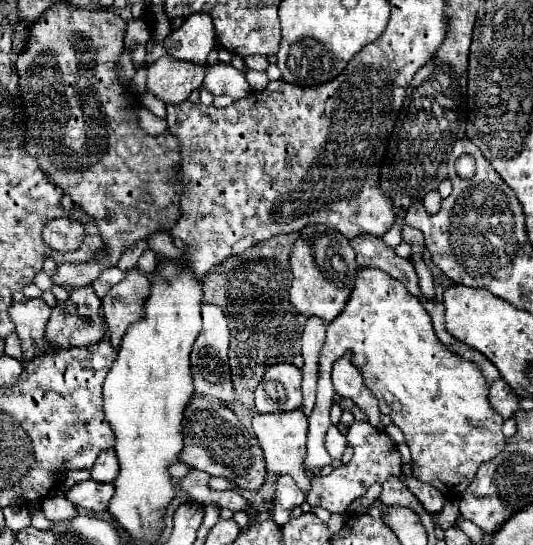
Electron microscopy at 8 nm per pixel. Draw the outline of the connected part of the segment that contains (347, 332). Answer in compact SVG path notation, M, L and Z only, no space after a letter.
M360 268L344 310L326 326L326 340L320 350L318 398L308 416L310 432L304 468L314 470L332 462L324 448L334 398L330 370L336 358L348 354L378 400L380 412L388 414L404 432L416 462L414 476L430 482L444 496L460 496L474 480L478 466L502 450L506 442L502 434L504 420L488 404L488 384L482 380L480 370L438 342L428 312L402 282L382 270Z

